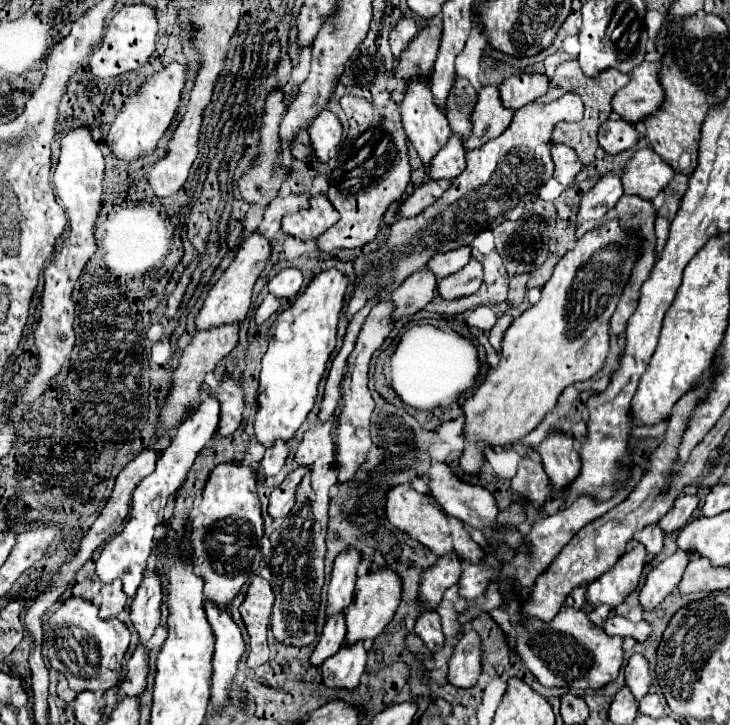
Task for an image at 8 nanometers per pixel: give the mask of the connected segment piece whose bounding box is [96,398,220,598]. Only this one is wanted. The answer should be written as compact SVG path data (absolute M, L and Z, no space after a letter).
M204 398L200 408L180 424L180 428L176 430L176 436L172 438L170 446L164 452L160 452L154 472L148 474L136 486L136 490L132 494L130 518L126 520L122 532L116 534L104 546L100 558L96 560L96 574L100 576L100 580L102 582L112 582L114 578L120 578L124 582L124 592L126 592L128 598L134 598L134 594L136 594L136 590L142 582L146 560L148 560L148 556L154 548L154 530L164 520L164 508L168 504L168 498L186 480L186 474L192 468L194 458L198 456L198 452L208 444L208 440L216 432L218 420L220 420L220 404L216 404L216 400L212 400L212 398Z

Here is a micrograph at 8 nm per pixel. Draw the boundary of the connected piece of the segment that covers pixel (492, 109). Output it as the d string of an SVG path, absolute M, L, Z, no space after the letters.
M482 86L478 90L478 100L476 106L472 110L472 134L466 138L462 138L462 144L466 150L476 150L482 144L486 144L488 140L500 136L508 124L512 122L512 110L504 108L500 104L500 94L496 86Z

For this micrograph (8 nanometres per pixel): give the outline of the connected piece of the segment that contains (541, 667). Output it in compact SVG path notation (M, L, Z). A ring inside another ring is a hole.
M508 600L508 604L504 604L504 610L510 612L510 622L516 630L516 652L542 686L562 686L568 690L598 690L618 678L618 672L624 664L622 638L630 636L638 642L644 642L652 634L652 626L646 620L630 622L628 618L616 614L610 614L610 618L604 622L604 628L598 628L590 622L586 612L574 608L562 608L552 622L542 622L536 618L522 622L520 604L514 600Z

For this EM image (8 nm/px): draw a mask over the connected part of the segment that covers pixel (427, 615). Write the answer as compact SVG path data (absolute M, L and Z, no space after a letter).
M422 612L416 618L414 634L422 638L422 642L428 646L428 650L434 654L444 646L444 634L440 626L440 616L436 612Z

